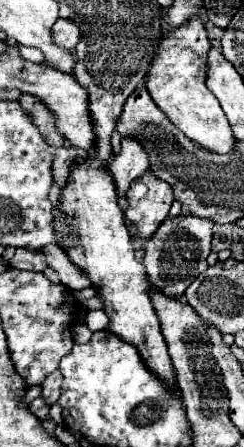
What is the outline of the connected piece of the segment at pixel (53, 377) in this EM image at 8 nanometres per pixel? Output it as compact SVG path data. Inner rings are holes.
M56 369L54 373L50 373L44 383L42 383L42 397L46 397L46 401L52 405L58 401L60 397L60 385L62 385L62 377L60 377L60 369Z

